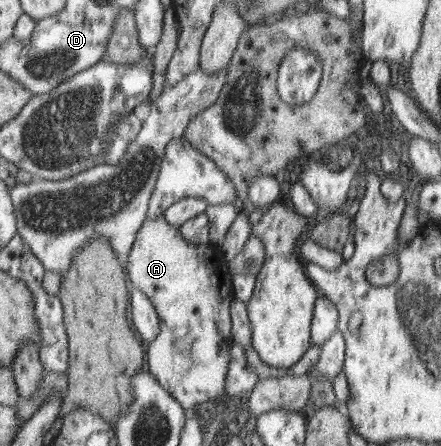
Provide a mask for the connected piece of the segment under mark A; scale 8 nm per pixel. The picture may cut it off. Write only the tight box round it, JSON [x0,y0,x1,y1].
[127,218,233,411]

